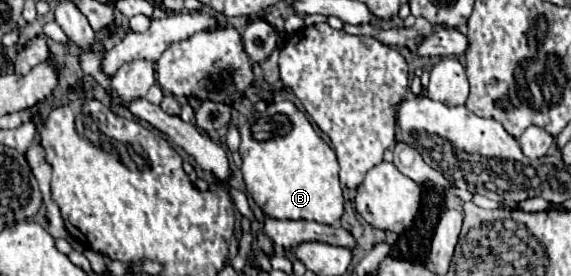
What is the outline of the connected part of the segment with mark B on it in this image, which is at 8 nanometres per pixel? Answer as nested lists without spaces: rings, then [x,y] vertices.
[[[271,102],[265,112],[255,112],[241,126],[241,148],[243,182],[255,204],[269,216],[279,220],[315,220],[321,224],[337,226],[343,214],[343,192],[339,184],[339,164],[333,148],[313,130],[307,116],[295,108],[293,102]]]

